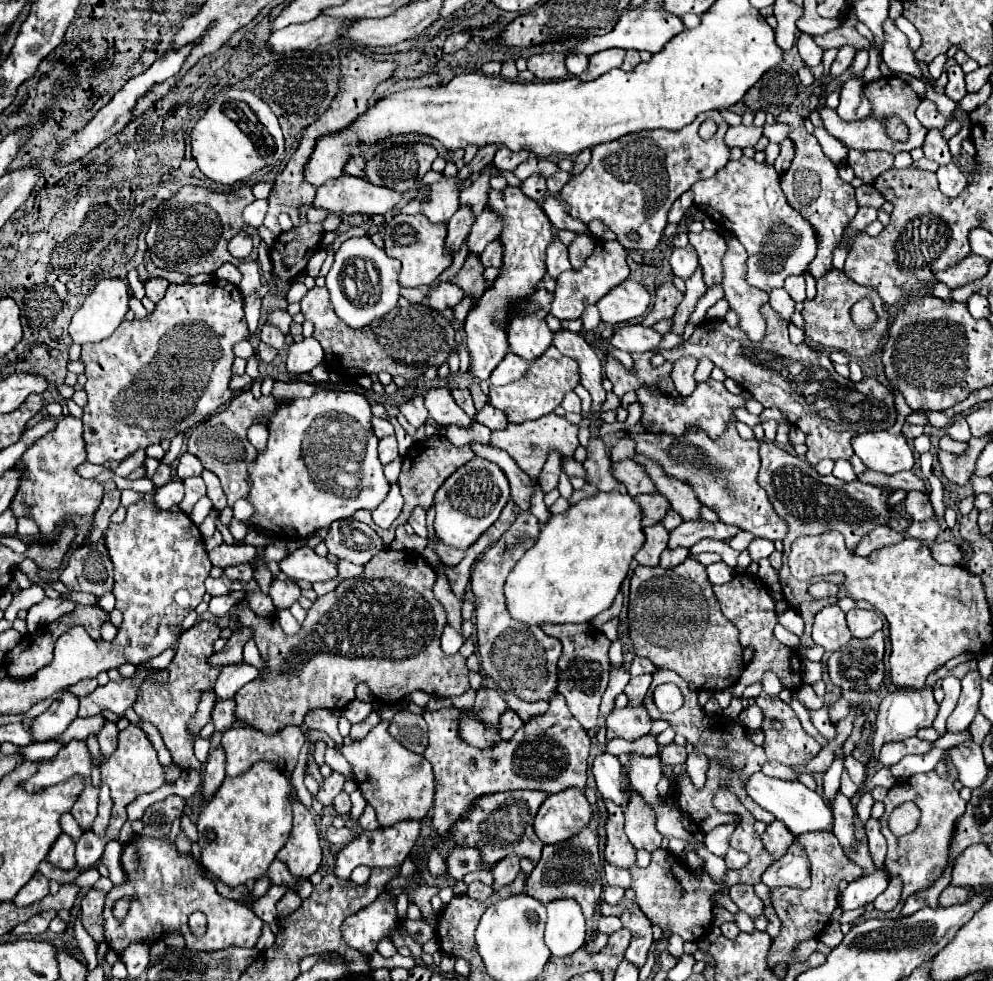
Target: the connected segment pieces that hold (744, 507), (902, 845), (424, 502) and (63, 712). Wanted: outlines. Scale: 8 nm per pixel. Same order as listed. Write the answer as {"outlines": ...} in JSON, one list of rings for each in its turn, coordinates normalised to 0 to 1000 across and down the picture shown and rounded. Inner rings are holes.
{"outlines":[[[[740,431],[734,433],[724,450],[716,450],[708,439],[692,439],[684,445],[670,441],[635,441],[631,445],[639,450],[641,464],[650,464],[650,468],[666,472],[668,480],[674,486],[694,492],[702,509],[706,509],[710,517],[718,519],[726,531],[742,535],[748,541],[758,543],[760,547],[770,547],[776,551],[791,547],[793,533],[778,521],[770,498],[766,498],[766,494],[762,492],[762,480],[766,476],[764,452],[746,448]]],[[[936,786],[936,788],[919,790],[919,792],[911,794],[909,800],[903,800],[903,802],[895,804],[895,808],[889,817],[891,829],[887,833],[887,848],[891,851],[893,857],[891,882],[895,886],[895,892],[905,892],[909,896],[909,914],[902,925],[895,930],[889,931],[882,927],[871,930],[867,934],[870,938],[877,936],[903,937],[911,916],[917,910],[936,904],[948,892],[950,884],[954,882],[952,878],[954,878],[954,872],[956,872],[954,867],[956,867],[958,849],[962,845],[962,835],[972,827],[972,817],[966,812],[966,806],[960,802],[960,796],[962,796],[962,790],[960,790],[960,794],[948,794],[942,786]],[[913,817],[919,817],[927,825],[927,837],[925,837],[925,843],[919,849],[915,849],[911,853],[903,853],[895,847],[895,829],[906,819],[913,819]]],[[[442,443],[442,445],[432,445],[432,448],[424,450],[424,452],[416,452],[416,456],[412,458],[412,462],[410,462],[410,466],[408,466],[408,476],[406,476],[406,481],[404,479],[400,489],[403,502],[407,508],[407,516],[405,523],[403,523],[399,531],[397,531],[396,535],[394,535],[392,539],[384,539],[384,537],[380,537],[380,535],[376,533],[372,521],[360,521],[360,523],[355,525],[355,529],[366,531],[366,533],[370,533],[372,537],[376,537],[376,539],[380,541],[380,545],[384,547],[384,551],[386,551],[388,558],[394,556],[394,551],[397,551],[398,549],[398,537],[410,533],[416,519],[421,514],[431,521],[436,513],[438,503],[440,503],[442,496],[448,492],[448,488],[450,488],[452,484],[456,484],[464,474],[472,472],[476,466],[478,466],[478,464],[476,464],[476,460],[474,460],[472,454],[456,456],[446,443]]],[[[65,706],[61,713],[53,715],[51,721],[33,733],[33,753],[35,755],[51,755],[59,747],[67,743],[67,739],[78,733],[80,727],[80,710],[74,706]]]]}

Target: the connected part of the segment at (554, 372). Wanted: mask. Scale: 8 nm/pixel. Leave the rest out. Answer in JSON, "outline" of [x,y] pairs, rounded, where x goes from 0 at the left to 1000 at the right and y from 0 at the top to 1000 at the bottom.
{"outline":[[[557,354],[553,358],[549,358],[541,368],[537,368],[535,376],[531,378],[531,382],[515,392],[507,392],[507,394],[494,394],[492,403],[494,403],[494,413],[509,419],[515,431],[527,431],[533,427],[543,427],[551,421],[555,421],[559,415],[565,413],[569,401],[577,399],[583,392],[583,374],[581,368],[561,360]]]}

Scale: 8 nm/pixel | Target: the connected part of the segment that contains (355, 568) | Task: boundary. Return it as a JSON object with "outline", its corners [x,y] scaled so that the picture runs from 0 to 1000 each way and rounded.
{"outline":[[[341,572],[341,586],[343,586],[345,590],[360,588],[360,586],[366,584],[366,580],[368,580],[368,576],[355,576],[355,574],[351,574],[351,572]]]}

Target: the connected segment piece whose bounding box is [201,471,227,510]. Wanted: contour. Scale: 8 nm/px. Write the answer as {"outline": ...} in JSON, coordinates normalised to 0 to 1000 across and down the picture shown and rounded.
{"outline":[[[212,480],[202,482],[206,494],[208,494],[208,507],[212,510],[215,516],[220,520],[225,520],[229,516],[229,507],[221,492],[221,486]]]}

